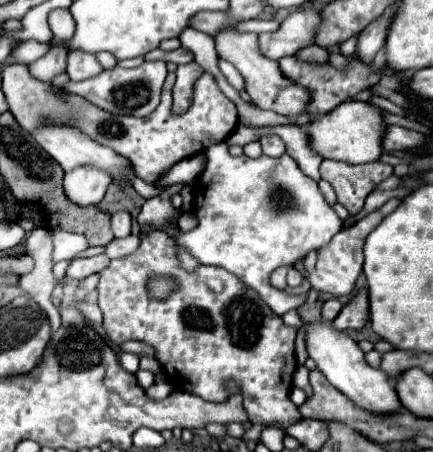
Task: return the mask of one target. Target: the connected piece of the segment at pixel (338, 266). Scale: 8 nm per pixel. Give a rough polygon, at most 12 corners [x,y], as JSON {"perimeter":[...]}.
{"perimeter":[[388,202],[318,250],[306,278],[348,296],[362,272],[366,236],[400,206]]}

